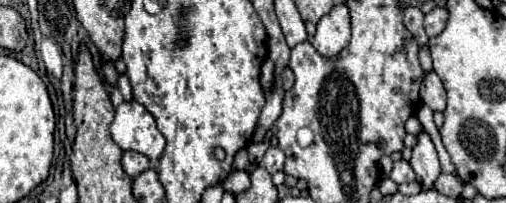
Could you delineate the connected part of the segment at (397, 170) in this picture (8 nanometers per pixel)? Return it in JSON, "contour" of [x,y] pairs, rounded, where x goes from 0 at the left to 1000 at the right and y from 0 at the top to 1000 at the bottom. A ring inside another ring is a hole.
{"contour":[[[791,783],[791,793],[779,803],[779,833],[775,833],[775,852],[771,852],[771,882],[791,911],[791,901],[810,901],[810,892],[818,892],[822,872],[818,872],[818,833],[810,823],[810,803],[798,793],[798,783]]]}

